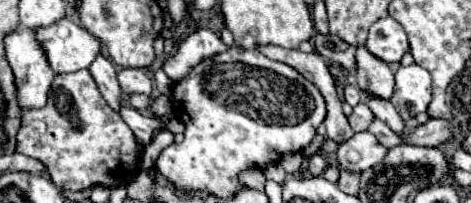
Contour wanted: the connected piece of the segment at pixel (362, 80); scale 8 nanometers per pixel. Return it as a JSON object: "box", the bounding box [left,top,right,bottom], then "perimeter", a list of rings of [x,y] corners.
{"box":[356,47,394,101],"perimeter":[[[358,47],[356,61],[358,61],[358,73],[356,73],[358,87],[378,99],[388,101],[394,91],[394,73],[390,71],[390,67],[384,61],[370,55],[366,47]]]}

